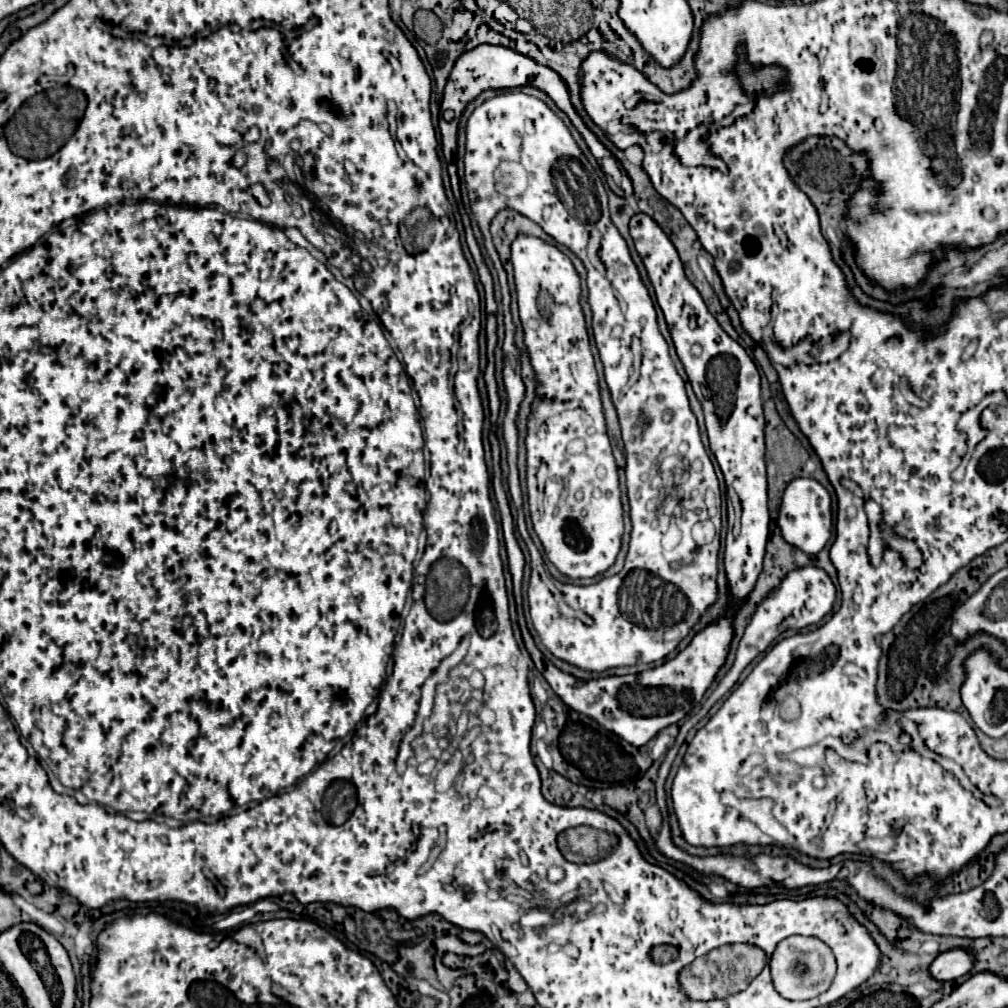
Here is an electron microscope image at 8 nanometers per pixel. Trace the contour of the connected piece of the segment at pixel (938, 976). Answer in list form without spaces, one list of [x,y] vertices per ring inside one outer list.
[[[949,950],[933,960],[929,972],[931,978],[935,978],[937,982],[945,982],[965,976],[971,968],[973,968],[973,958],[967,950]]]

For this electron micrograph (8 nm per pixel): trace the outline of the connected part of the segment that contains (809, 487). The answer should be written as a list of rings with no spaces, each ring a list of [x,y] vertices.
[[[795,478],[793,482],[789,482],[789,486],[783,492],[777,524],[783,538],[789,544],[797,546],[807,554],[819,554],[831,538],[831,526],[833,526],[829,492],[813,478]]]

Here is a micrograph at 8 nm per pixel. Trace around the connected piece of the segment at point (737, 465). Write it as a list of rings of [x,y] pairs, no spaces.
[[[635,214],[631,218],[631,238],[637,244],[637,250],[643,258],[643,264],[647,268],[649,280],[655,288],[655,296],[657,302],[665,314],[673,344],[677,354],[681,356],[681,362],[685,364],[685,372],[689,378],[703,378],[703,386],[709,392],[709,400],[705,402],[705,425],[707,429],[710,450],[713,450],[719,468],[725,476],[725,482],[729,488],[733,488],[741,500],[741,516],[737,518],[733,512],[733,506],[729,506],[729,528],[727,528],[727,542],[725,542],[725,572],[727,572],[727,580],[729,580],[729,588],[731,588],[731,596],[735,600],[743,600],[759,572],[761,572],[761,564],[763,564],[763,554],[765,554],[765,544],[767,544],[767,536],[769,536],[769,506],[767,506],[767,472],[765,472],[765,419],[763,414],[763,402],[761,399],[761,377],[759,370],[755,368],[755,362],[749,358],[749,354],[719,326],[719,322],[709,314],[701,294],[695,290],[695,286],[687,280],[685,276],[684,266],[679,260],[679,254],[675,250],[675,246],[671,244],[671,240],[667,238],[665,232],[657,222],[645,214]]]

